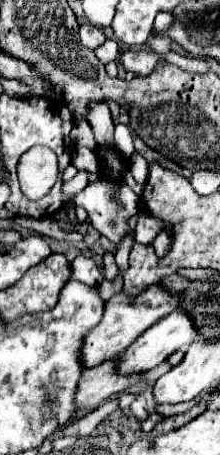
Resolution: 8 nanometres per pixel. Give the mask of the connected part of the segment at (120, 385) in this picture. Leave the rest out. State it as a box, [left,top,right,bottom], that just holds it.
[75,360,143,410]

